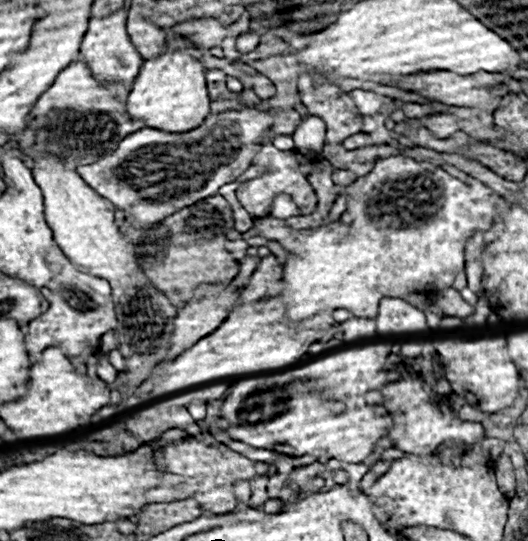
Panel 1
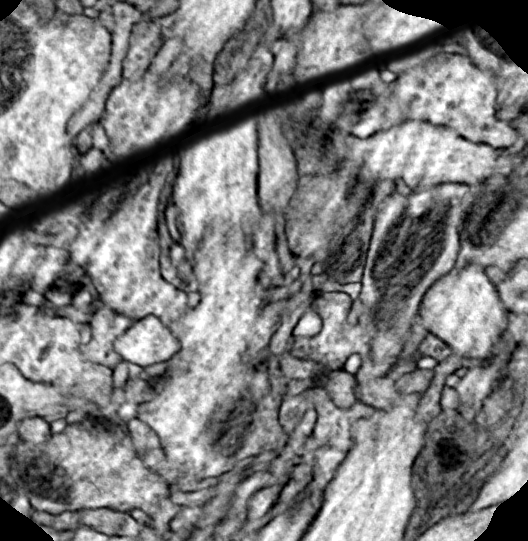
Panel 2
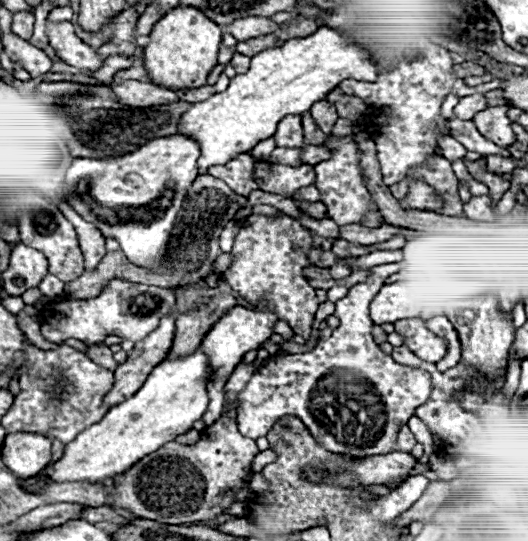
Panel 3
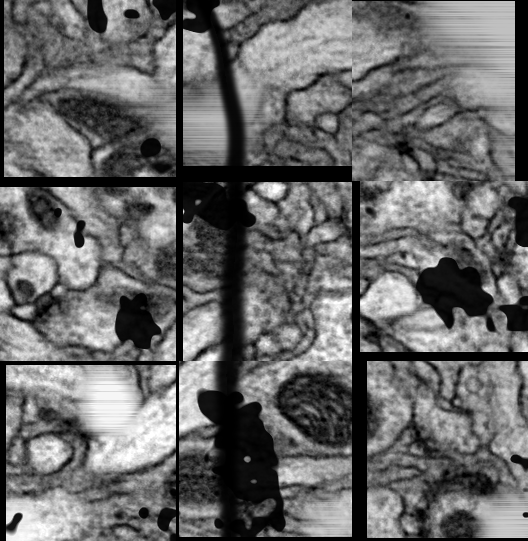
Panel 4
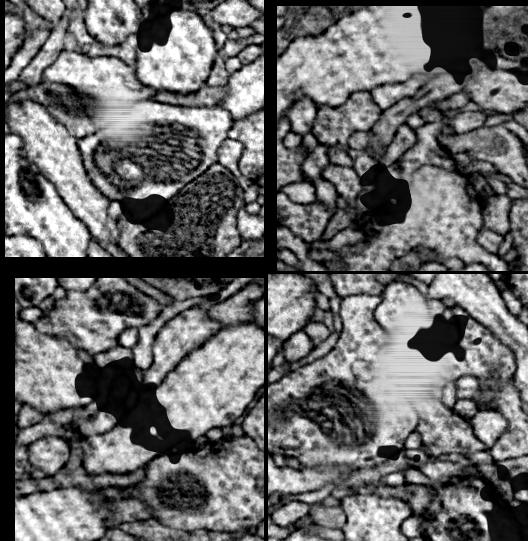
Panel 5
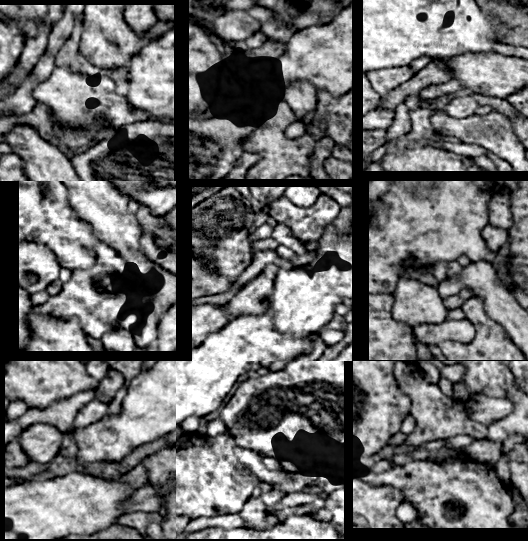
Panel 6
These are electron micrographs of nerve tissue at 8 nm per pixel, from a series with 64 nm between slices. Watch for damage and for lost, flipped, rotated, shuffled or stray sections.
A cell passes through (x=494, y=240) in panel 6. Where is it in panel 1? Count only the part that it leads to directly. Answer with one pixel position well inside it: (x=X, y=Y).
(x=474, y=270)

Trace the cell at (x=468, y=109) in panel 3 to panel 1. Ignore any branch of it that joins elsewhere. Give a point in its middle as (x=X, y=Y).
(x=443, y=126)

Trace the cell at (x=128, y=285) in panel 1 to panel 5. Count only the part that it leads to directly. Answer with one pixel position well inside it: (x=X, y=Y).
(x=47, y=143)

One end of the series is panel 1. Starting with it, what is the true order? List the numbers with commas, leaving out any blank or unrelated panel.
1, 2, 6, 5, 4, 3

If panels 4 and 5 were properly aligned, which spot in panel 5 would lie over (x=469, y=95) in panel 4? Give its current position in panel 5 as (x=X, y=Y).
(x=504, y=99)

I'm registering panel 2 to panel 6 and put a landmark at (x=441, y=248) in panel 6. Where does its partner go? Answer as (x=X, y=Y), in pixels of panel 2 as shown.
(x=173, y=399)

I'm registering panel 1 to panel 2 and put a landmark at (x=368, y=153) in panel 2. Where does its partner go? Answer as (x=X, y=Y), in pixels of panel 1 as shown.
(x=114, y=269)

